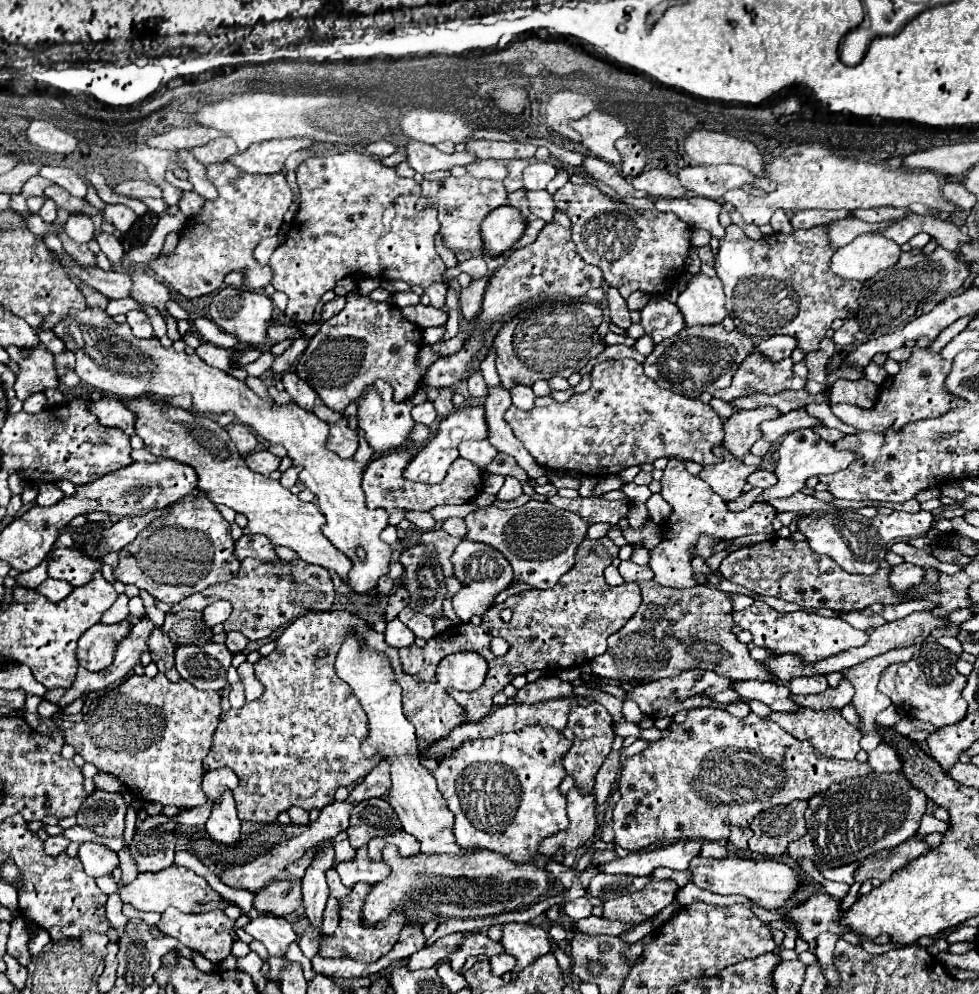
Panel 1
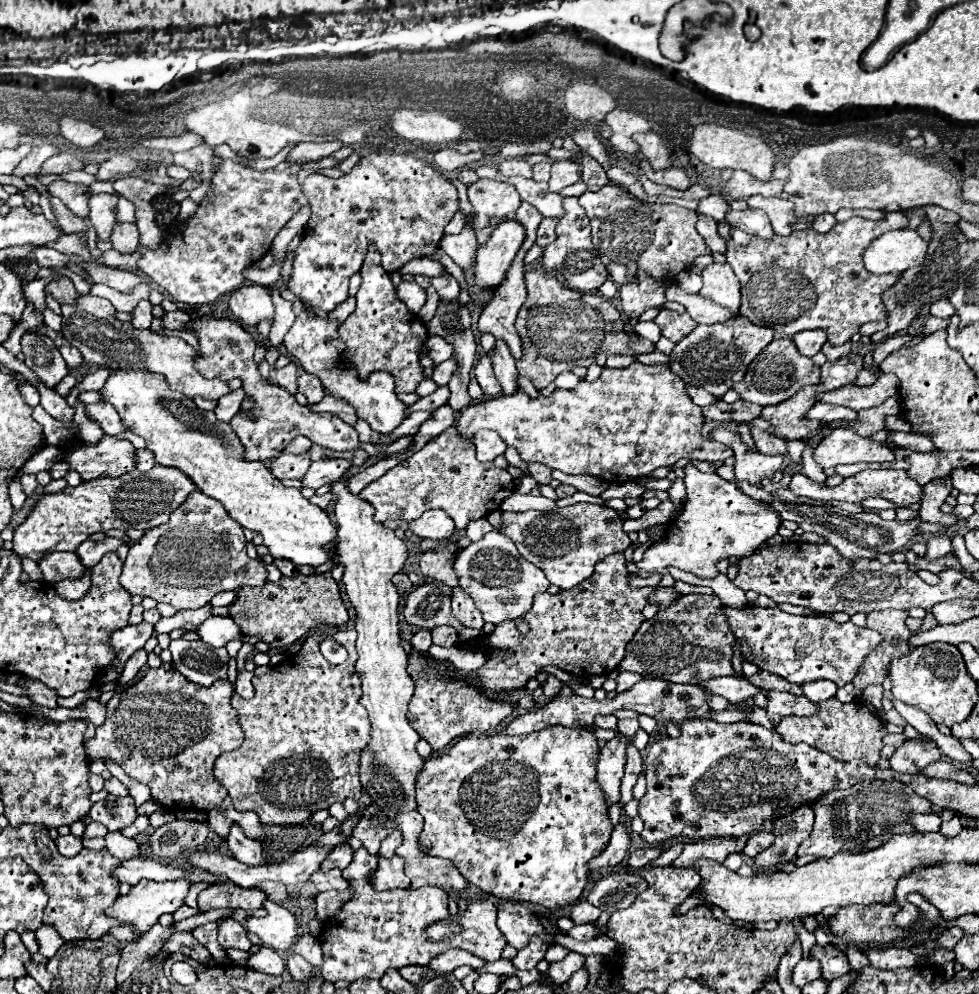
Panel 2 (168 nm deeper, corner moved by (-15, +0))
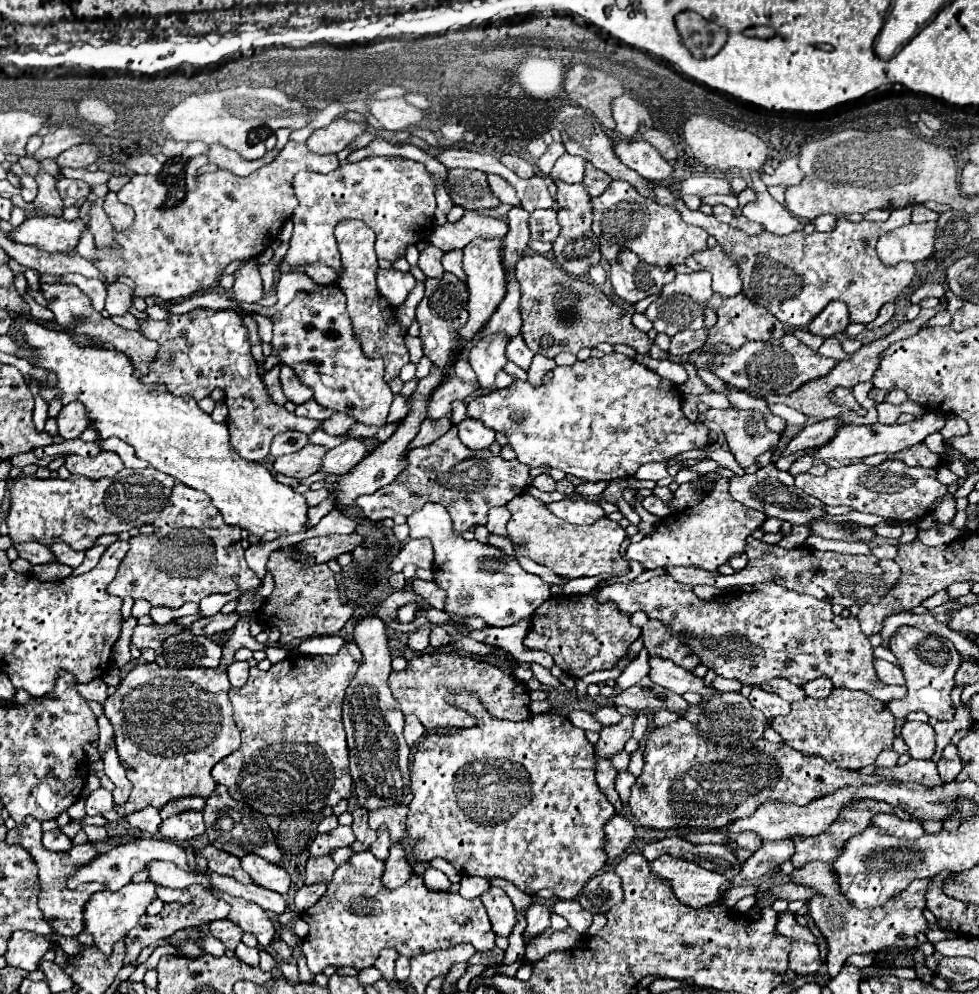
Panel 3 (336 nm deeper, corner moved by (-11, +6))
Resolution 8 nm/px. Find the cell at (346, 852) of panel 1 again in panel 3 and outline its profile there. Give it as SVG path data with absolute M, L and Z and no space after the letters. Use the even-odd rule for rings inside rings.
M370 850L354 852L348 862L336 868L324 896L302 912L302 920L310 926L302 950L314 974L322 974L326 966L352 966L364 970L374 966L374 960L386 948L414 958L462 942L472 944L476 950L492 950L496 946L496 934L492 934L488 914L478 898L466 900L460 894L434 892L426 887L422 876L410 876L403 886L388 890L380 880L382 870L384 864L372 858Z

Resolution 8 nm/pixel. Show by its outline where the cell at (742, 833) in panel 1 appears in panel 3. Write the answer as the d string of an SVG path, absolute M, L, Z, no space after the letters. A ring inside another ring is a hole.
M740 834L738 836L738 846L746 848L750 852L756 852L762 846L762 838L756 836L756 834Z

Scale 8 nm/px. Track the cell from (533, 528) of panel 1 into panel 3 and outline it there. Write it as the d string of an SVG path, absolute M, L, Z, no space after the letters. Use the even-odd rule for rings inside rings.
M528 494L516 496L512 502L508 502L506 508L512 512L506 528L516 556L528 556L534 562L554 570L564 580L598 574L622 576L630 570L628 562L620 558L620 544L624 542L626 532L618 522L610 520L608 516L600 518L600 522L594 522L592 526L576 526L556 518L544 506L544 502Z

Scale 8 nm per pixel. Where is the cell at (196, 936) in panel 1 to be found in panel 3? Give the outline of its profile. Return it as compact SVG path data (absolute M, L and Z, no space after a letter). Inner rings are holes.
M216 920L216 922L212 922L210 924L210 934L214 938L218 938L230 950L234 950L238 946L240 938L242 938L242 930L236 924L232 924L230 920Z

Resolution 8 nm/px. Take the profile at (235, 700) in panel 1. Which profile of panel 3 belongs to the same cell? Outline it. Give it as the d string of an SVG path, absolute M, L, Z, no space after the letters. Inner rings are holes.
M232 662L228 666L228 678L230 678L230 684L234 688L240 688L244 686L244 682L248 680L248 662Z

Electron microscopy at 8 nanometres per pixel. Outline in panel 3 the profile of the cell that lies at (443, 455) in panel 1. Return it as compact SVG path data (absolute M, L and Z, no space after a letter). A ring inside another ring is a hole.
M624 354L588 358L572 366L556 366L548 386L532 386L530 382L514 380L504 390L494 390L468 402L468 418L482 420L484 426L502 432L522 464L548 464L590 482L630 478L646 462L662 462L686 450L704 450L710 442L708 426L690 422L684 416L676 386Z

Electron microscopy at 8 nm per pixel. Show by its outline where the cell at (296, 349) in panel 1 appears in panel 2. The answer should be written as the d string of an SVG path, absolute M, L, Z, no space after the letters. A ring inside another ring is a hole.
M294 362L276 372L276 384L288 390L292 396L296 394L296 378L298 378L298 366Z

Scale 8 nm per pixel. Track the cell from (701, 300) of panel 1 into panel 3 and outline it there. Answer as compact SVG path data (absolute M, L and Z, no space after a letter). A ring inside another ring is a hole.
M720 246L694 254L694 260L712 274L712 290L720 296L736 296L742 290L742 280L734 262L722 252Z

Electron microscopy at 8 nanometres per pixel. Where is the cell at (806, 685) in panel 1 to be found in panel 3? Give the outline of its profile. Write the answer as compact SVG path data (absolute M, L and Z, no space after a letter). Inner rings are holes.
M818 678L818 680L812 680L812 682L806 682L804 686L804 692L806 696L812 696L812 698L824 698L830 694L830 690L834 688L832 682L828 678Z

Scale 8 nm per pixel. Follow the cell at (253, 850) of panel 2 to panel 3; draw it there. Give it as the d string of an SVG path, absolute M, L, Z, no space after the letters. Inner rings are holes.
M250 852L240 860L240 864L244 872L248 872L256 884L276 890L280 894L286 894L290 890L290 876L278 864L272 864L260 858L258 854L250 854Z

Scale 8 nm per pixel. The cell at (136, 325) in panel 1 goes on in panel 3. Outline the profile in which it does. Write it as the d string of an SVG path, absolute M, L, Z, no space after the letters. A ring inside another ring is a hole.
M114 282L112 286L108 286L108 298L106 298L106 312L110 316L124 316L130 312L132 308L132 288L128 288L126 284Z

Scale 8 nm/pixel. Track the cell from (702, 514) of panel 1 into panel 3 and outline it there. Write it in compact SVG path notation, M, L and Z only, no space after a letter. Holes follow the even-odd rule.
M696 476L690 484L702 490L704 498L684 512L662 518L660 526L652 536L646 536L638 544L630 544L626 556L638 560L644 568L666 568L666 566L700 566L704 570L718 570L720 564L732 556L740 556L746 550L746 538L764 524L766 514L746 508L736 502L728 492L728 478L718 478L712 488L704 488L704 476Z

